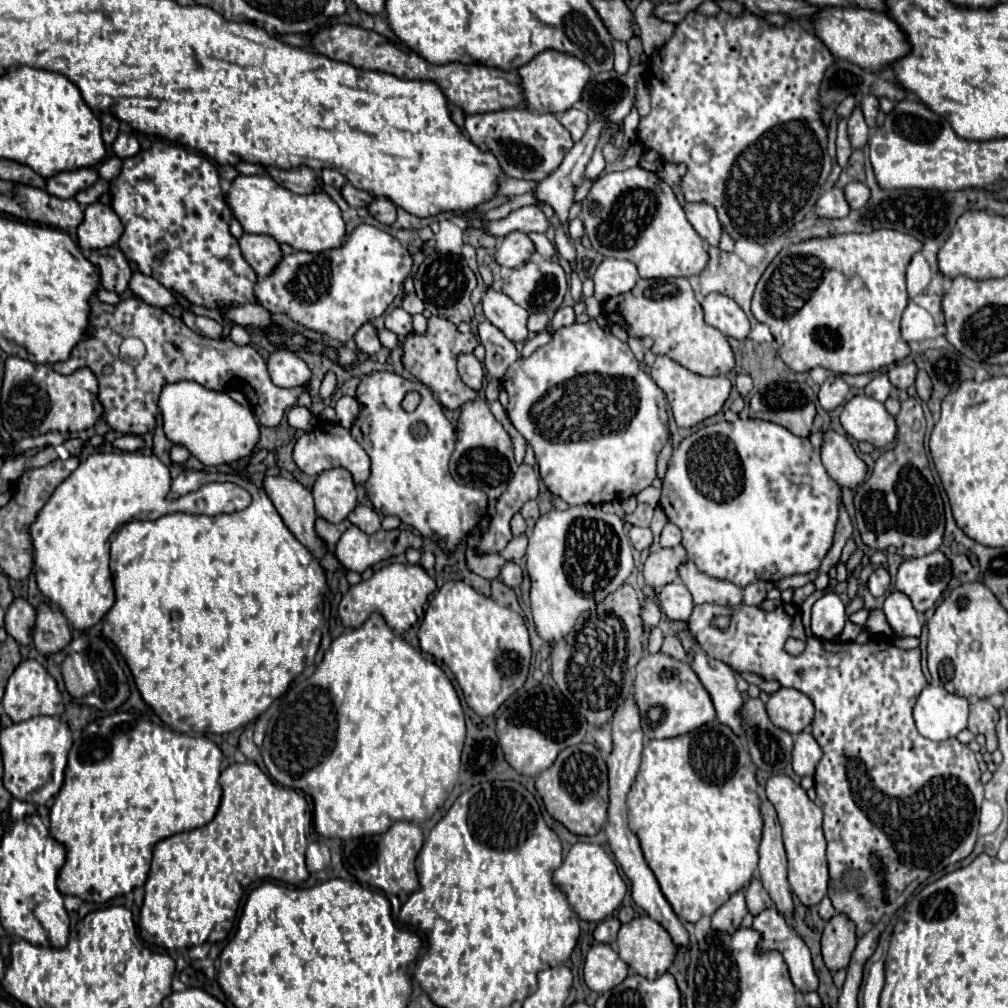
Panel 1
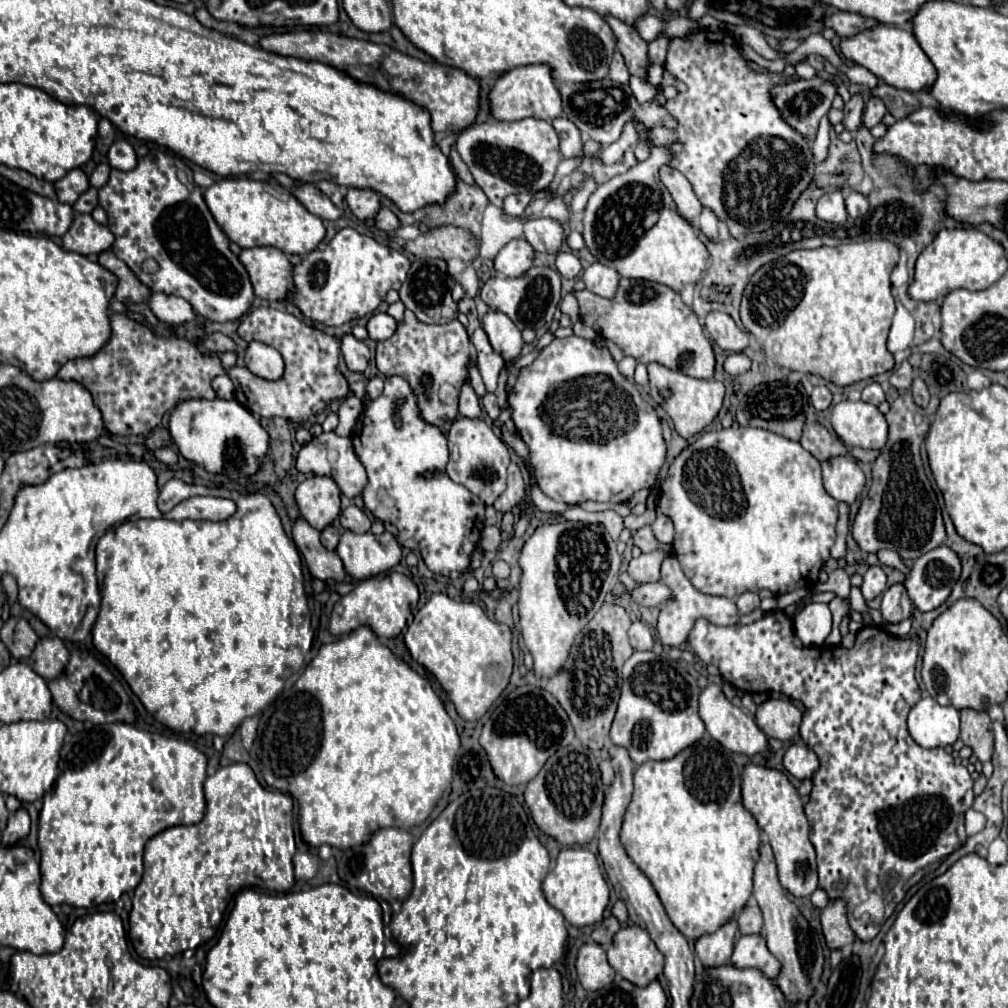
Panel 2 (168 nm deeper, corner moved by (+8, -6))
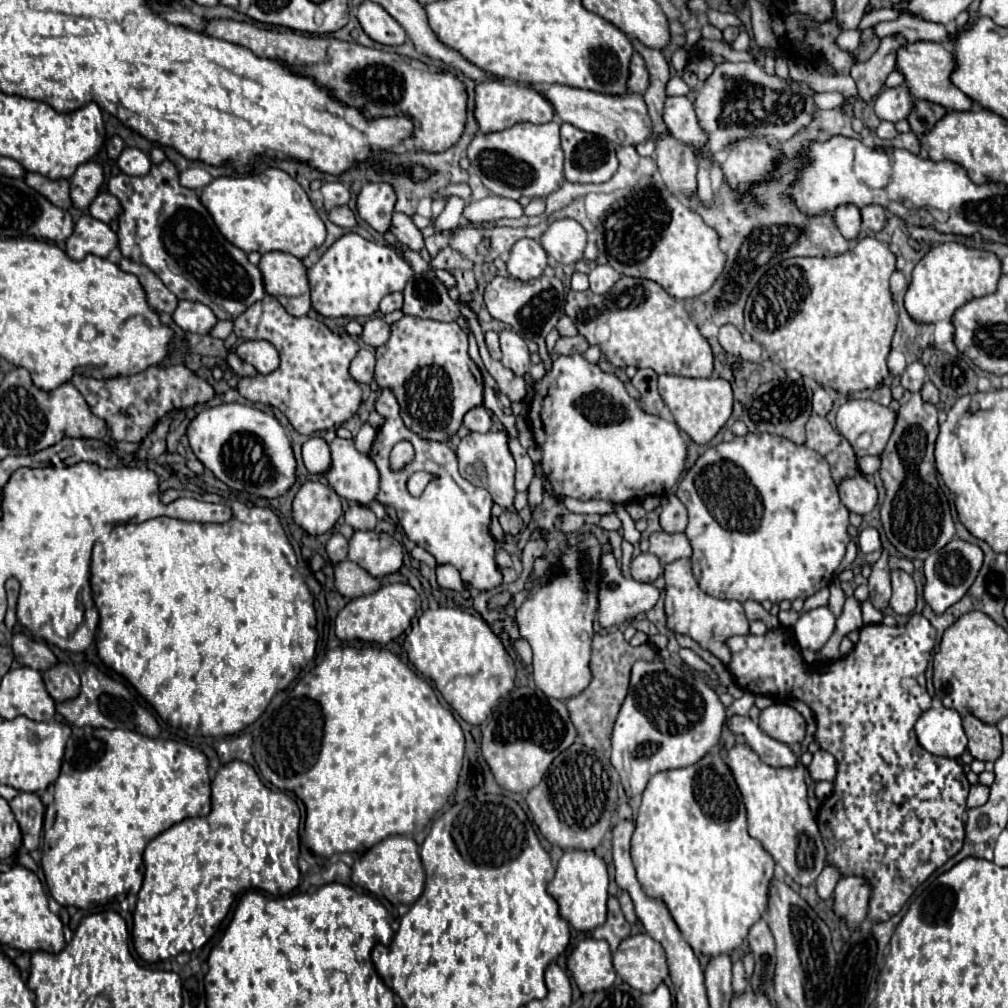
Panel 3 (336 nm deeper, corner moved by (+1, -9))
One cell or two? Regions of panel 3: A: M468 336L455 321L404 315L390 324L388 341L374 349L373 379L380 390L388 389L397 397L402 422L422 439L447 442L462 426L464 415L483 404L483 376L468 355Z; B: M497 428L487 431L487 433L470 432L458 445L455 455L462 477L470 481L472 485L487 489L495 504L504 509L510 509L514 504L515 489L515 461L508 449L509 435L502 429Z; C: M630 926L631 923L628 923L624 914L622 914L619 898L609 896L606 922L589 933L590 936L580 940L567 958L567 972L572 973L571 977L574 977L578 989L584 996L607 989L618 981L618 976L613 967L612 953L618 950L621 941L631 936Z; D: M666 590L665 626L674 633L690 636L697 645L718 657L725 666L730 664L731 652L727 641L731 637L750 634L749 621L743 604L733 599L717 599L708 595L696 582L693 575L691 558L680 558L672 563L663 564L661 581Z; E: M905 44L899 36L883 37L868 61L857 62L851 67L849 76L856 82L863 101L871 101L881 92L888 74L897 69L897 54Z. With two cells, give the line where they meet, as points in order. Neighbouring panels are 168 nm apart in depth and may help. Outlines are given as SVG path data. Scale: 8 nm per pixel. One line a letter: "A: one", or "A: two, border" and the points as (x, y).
A: one
B: one
C: two, border (589, 936), (603, 939), (612, 952)
D: one
E: one

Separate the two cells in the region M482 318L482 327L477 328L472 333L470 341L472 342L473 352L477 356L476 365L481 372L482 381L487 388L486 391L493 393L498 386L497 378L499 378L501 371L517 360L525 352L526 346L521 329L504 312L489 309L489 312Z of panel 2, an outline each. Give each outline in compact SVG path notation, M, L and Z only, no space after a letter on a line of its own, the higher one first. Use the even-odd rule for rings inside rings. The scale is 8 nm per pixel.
M489 309L482 318L482 327L491 347L507 365L512 364L526 350L521 329L500 310Z
M483 327L477 328L475 332L470 336L472 342L473 352L476 353L477 362L479 367L482 381L484 382L487 392L495 392L497 388L497 378L501 374L501 371L507 368L507 363L503 357L495 353L495 350L491 347L489 338Z

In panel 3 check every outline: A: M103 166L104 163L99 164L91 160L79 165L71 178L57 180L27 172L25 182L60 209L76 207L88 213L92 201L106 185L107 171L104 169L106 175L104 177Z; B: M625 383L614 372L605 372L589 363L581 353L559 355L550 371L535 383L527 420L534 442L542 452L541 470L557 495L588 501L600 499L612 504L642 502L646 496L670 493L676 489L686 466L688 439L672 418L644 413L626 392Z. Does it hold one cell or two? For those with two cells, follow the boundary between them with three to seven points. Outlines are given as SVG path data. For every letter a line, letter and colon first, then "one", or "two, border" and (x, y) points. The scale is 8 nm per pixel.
A: two, border (69, 179), (69, 194), (73, 206)
B: one

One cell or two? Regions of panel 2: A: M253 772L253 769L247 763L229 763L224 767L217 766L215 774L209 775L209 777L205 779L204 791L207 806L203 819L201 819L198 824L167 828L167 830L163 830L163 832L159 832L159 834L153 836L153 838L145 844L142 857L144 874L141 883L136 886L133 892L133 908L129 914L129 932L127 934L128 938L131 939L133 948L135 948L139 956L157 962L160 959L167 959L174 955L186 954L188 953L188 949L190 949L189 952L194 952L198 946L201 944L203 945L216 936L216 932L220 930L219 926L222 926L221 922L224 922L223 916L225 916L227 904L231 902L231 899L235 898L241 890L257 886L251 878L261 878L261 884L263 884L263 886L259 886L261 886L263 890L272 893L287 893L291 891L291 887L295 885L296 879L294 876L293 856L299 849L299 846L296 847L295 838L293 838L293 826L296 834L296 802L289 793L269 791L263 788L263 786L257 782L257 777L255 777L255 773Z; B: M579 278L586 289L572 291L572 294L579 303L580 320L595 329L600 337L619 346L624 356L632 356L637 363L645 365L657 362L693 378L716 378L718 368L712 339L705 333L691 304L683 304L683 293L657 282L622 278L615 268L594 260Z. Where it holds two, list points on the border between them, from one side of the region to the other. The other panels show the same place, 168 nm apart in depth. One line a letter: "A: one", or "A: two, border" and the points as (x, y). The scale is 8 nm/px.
A: one
B: two, border (621, 276), (618, 288), (611, 298), (602, 297), (586, 289)

